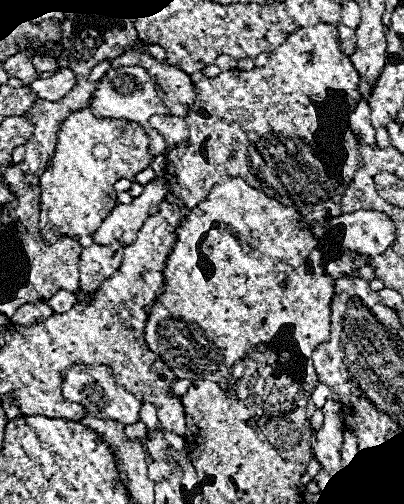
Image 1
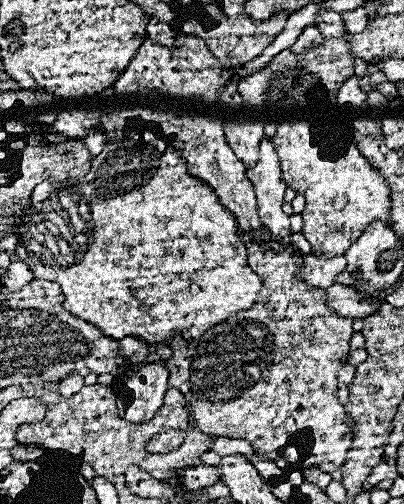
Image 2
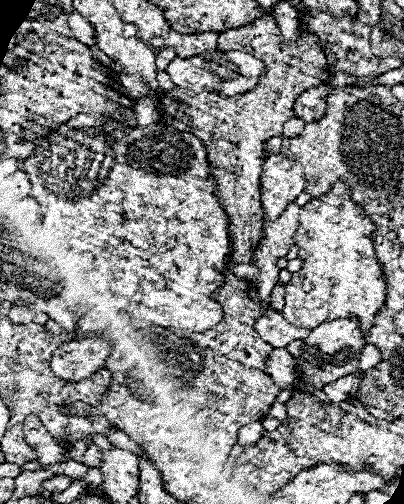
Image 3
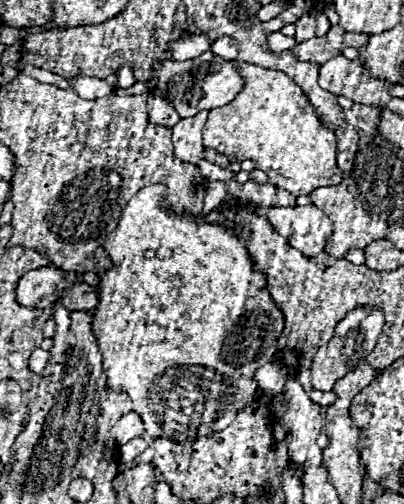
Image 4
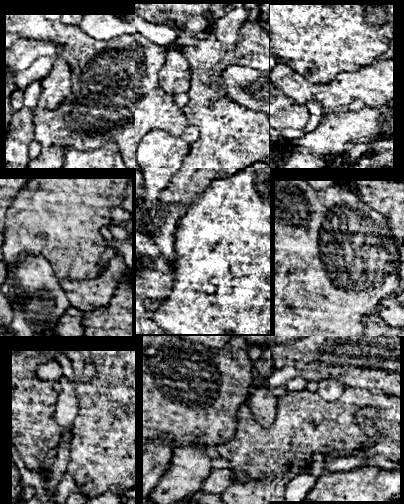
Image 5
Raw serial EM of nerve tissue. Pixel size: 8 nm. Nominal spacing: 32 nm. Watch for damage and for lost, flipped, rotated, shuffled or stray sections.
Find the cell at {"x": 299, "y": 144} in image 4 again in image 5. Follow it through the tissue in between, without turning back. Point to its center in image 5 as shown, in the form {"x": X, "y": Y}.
{"x": 59, "y": 215}

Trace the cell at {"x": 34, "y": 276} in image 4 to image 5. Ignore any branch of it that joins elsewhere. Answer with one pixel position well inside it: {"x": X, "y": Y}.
{"x": 269, "y": 408}

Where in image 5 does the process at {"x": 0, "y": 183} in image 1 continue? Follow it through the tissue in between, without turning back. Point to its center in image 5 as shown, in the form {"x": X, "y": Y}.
{"x": 56, "y": 88}

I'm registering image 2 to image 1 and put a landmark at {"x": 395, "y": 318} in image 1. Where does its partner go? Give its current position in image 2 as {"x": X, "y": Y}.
{"x": 51, "y": 378}

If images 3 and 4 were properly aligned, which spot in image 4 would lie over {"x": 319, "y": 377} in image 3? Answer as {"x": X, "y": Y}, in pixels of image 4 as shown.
{"x": 180, "y": 72}

